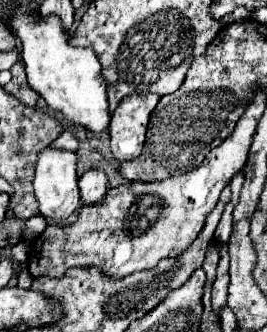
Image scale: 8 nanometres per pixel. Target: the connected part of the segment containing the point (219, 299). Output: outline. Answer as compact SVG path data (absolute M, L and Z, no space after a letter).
M224 246L220 250L220 264L216 272L216 282L212 286L212 308L216 314L218 314L218 308L226 304L226 296L228 296L228 250Z

